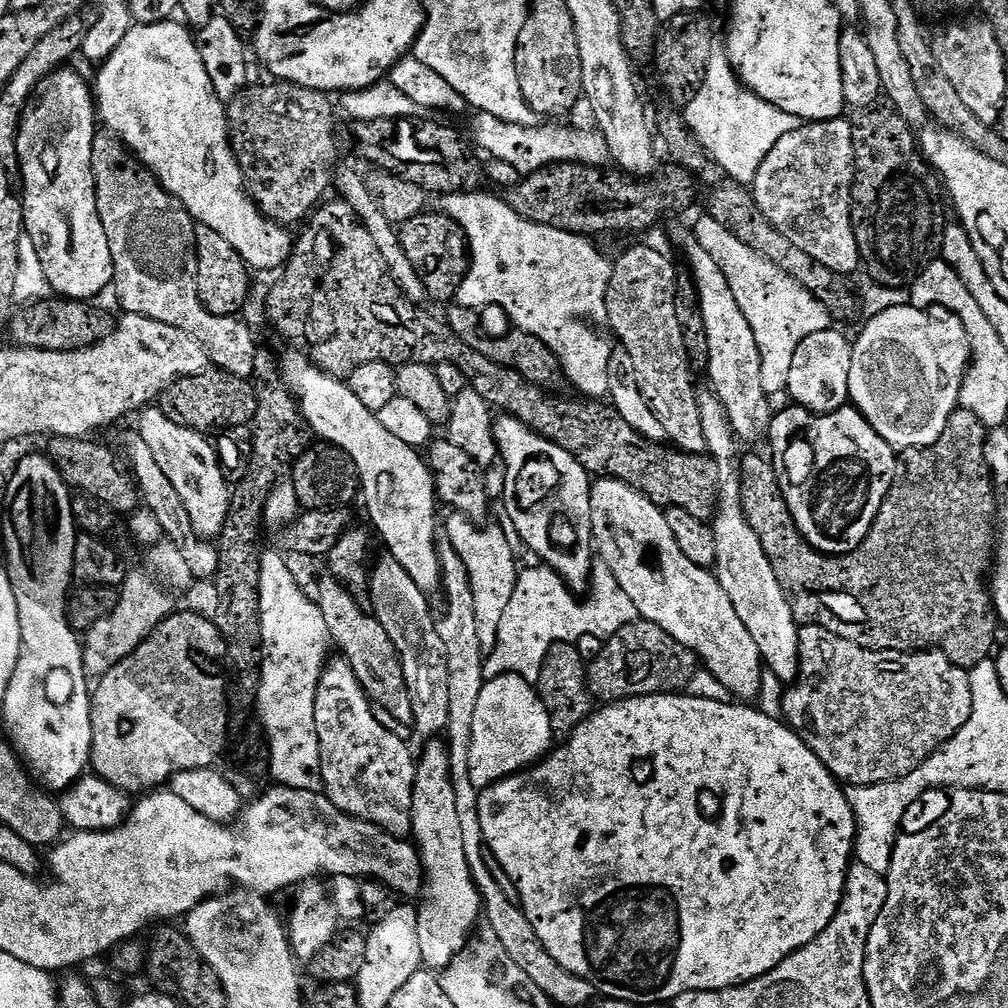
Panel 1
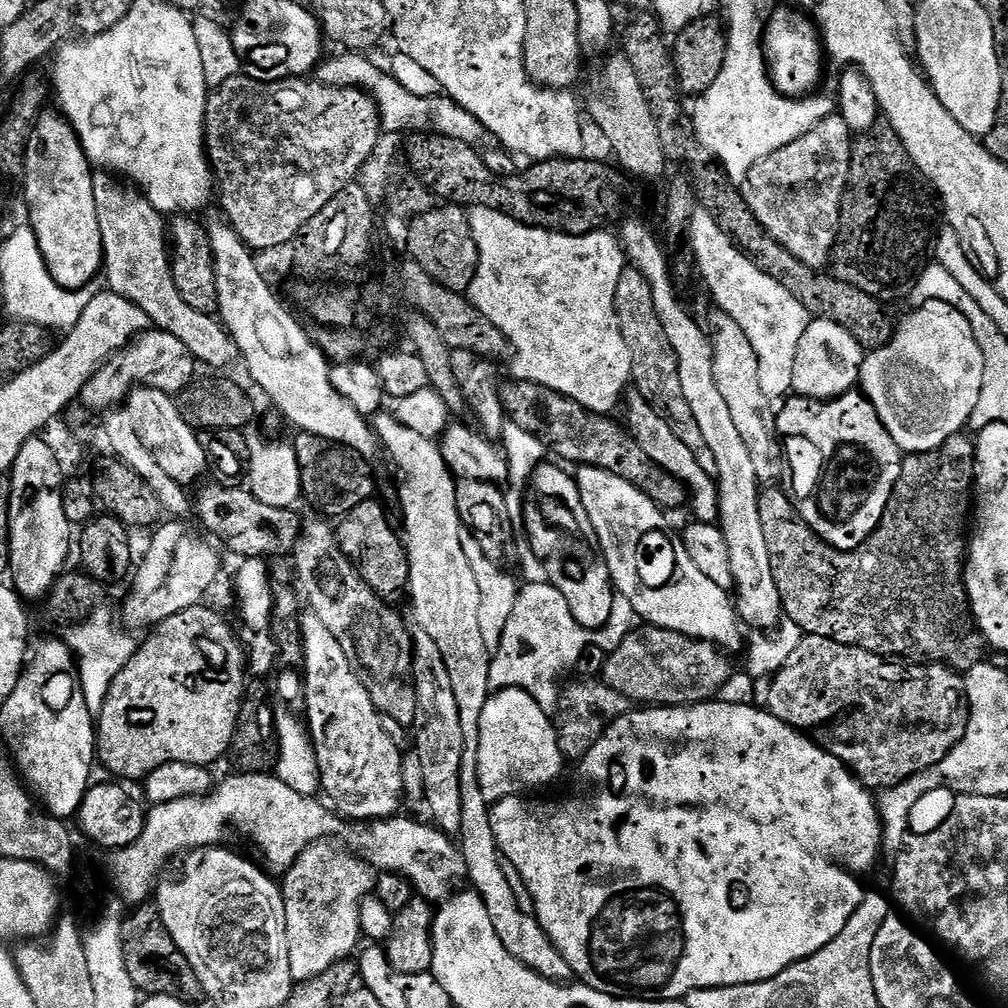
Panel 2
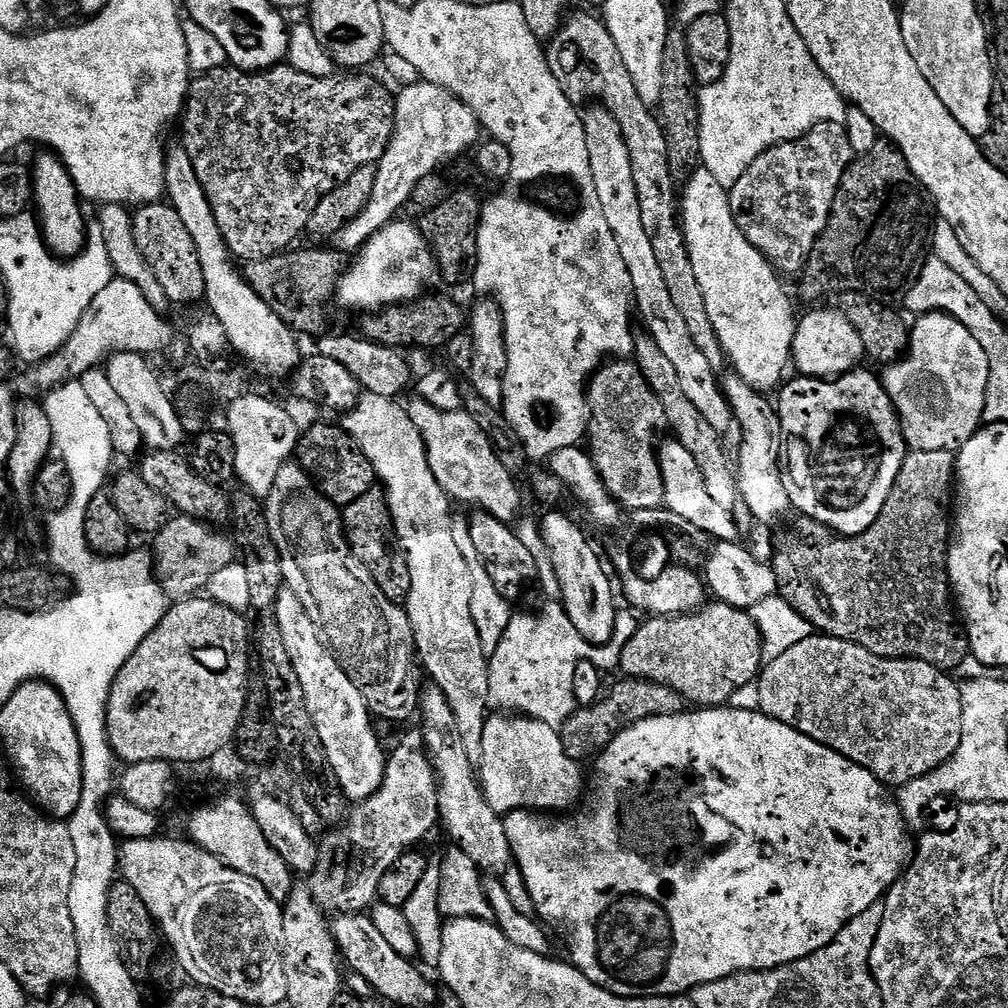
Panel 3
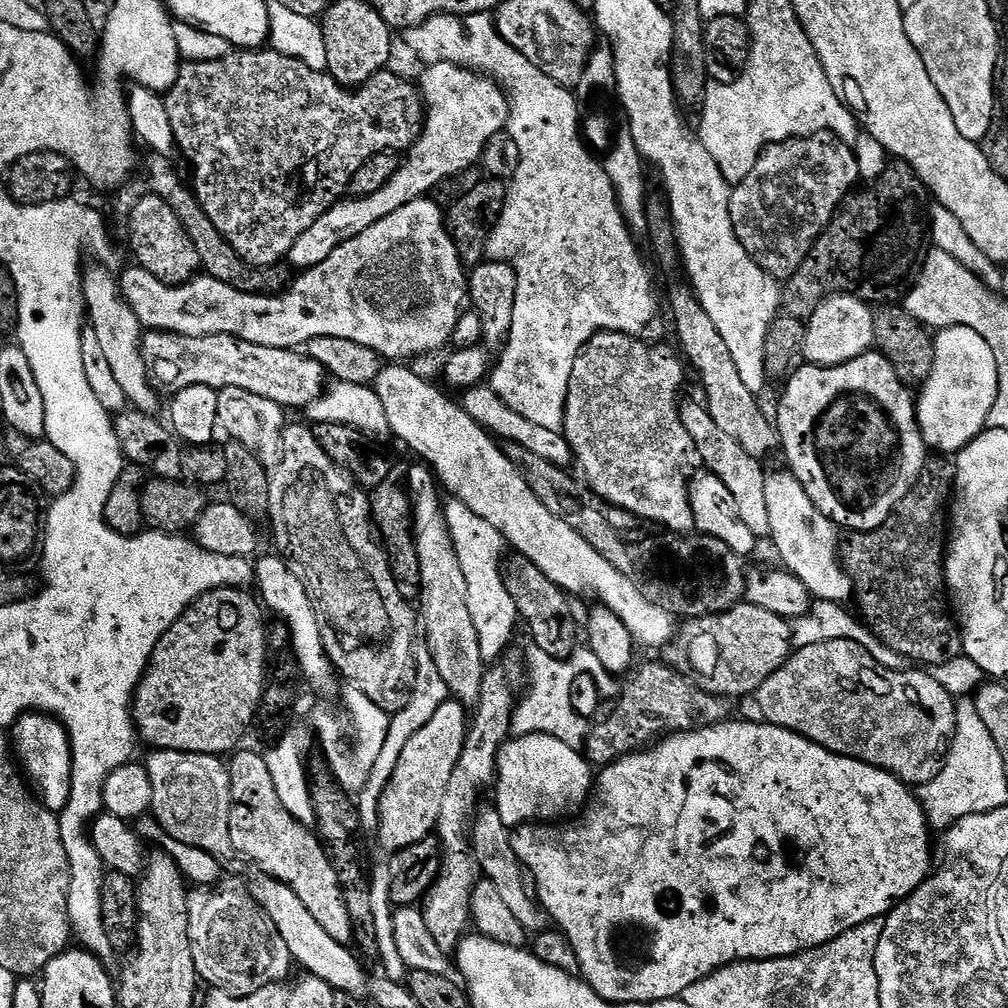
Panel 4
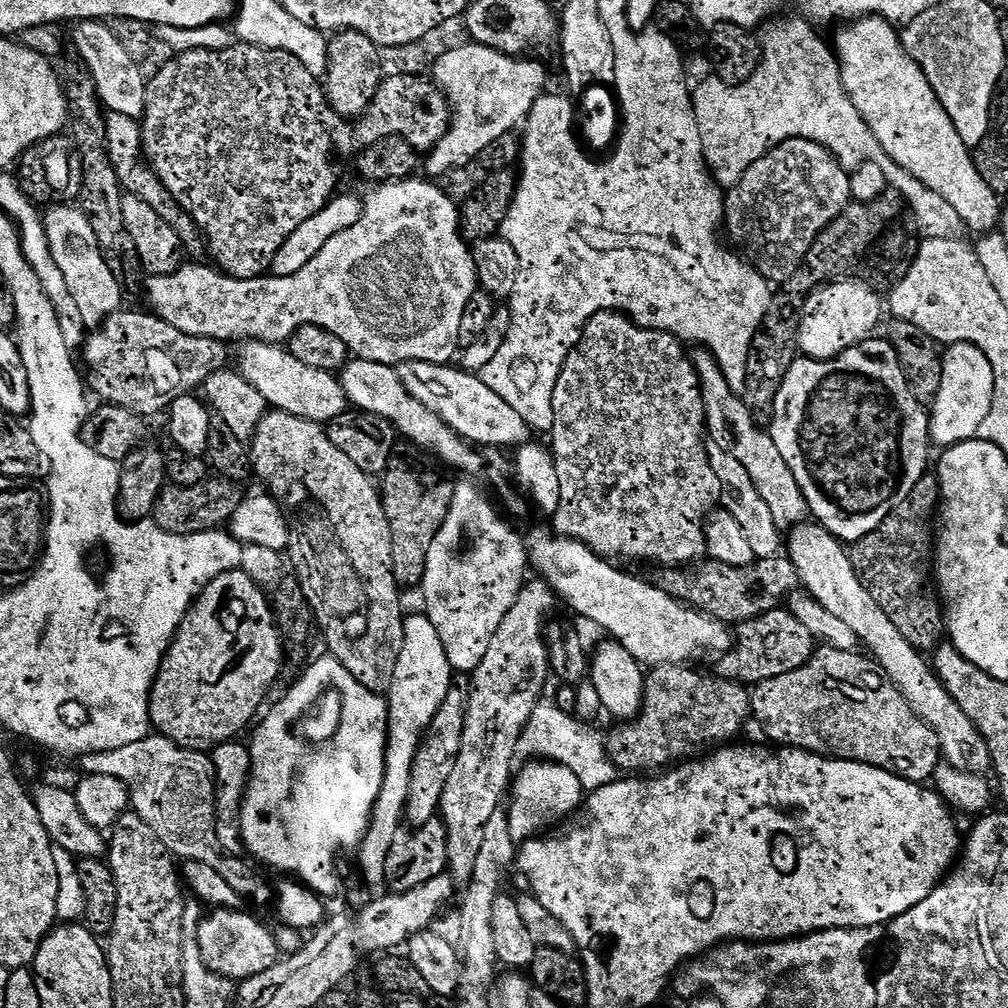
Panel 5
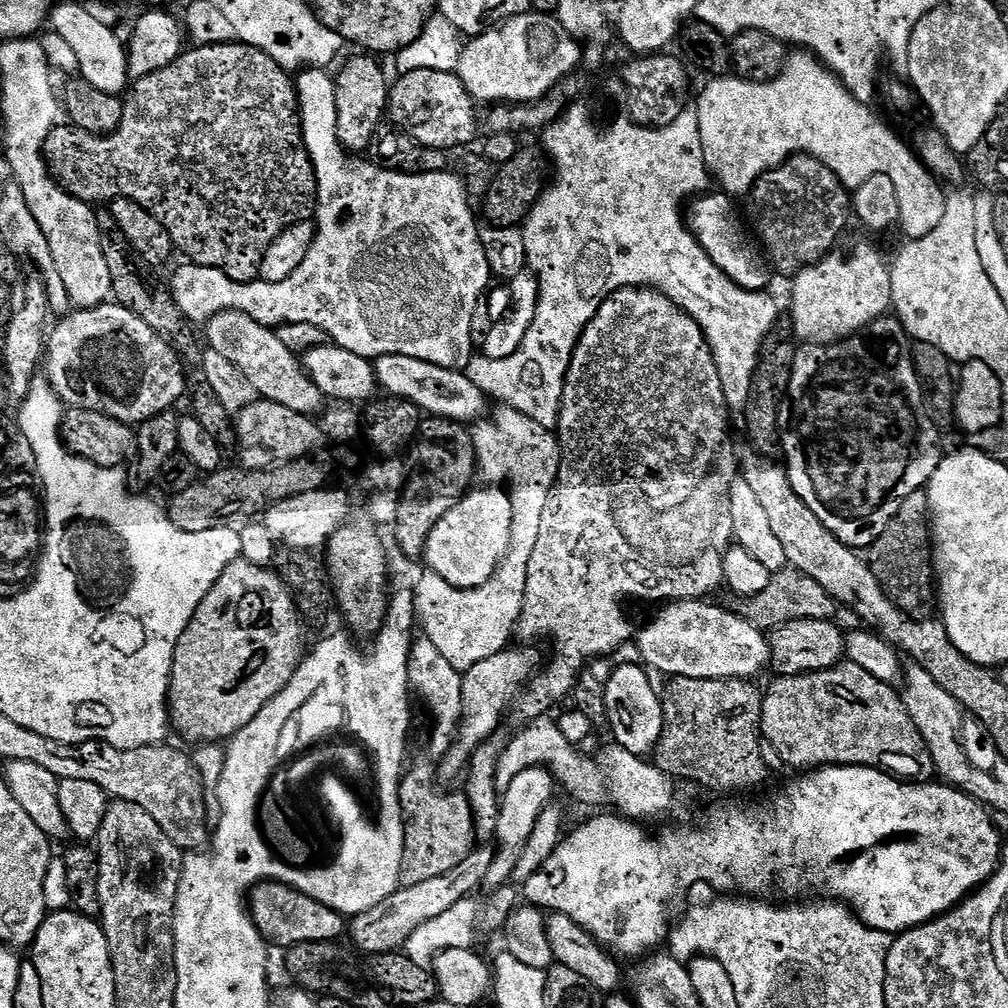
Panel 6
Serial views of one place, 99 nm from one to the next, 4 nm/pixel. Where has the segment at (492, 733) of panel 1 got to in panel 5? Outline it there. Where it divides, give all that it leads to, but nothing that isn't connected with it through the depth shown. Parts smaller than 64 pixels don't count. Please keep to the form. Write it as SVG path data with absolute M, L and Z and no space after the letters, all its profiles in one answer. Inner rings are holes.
M528 762L522 768L510 788L510 800L516 803L516 809L510 812L512 836L516 842L530 840L557 827L581 807L586 796L577 775L562 764Z

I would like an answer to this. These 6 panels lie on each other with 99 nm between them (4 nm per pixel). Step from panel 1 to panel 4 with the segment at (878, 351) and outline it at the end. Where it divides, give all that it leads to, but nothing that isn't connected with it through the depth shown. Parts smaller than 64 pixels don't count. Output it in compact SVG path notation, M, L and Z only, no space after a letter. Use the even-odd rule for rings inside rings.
M950 326L939 329L935 333L932 346L934 348L932 369L927 379L919 385L916 401L916 420L920 424L920 433L929 449L937 448L940 452L955 454L984 431L990 410L994 406L994 398L998 396L998 362L994 362L994 354L990 346L986 346L986 338L974 334L966 326Z

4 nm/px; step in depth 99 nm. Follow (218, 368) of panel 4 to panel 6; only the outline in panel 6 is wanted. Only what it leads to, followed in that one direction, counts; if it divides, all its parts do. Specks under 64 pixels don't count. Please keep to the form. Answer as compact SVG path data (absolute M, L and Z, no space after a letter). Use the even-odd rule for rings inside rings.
M109 302L99 304L96 308L69 311L61 320L64 321L53 332L51 329L46 340L46 380L55 388L56 395L65 405L96 411L129 426L139 426L143 420L169 411L173 407L172 403L180 395L185 395L184 368L176 357L177 349L164 341L150 326L146 326L130 309Z

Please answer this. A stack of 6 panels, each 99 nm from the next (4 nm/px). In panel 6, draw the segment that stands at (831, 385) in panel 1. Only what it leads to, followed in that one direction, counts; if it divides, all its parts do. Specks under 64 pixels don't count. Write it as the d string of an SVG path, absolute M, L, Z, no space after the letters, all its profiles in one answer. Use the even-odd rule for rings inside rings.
M856 244L849 252L836 252L837 250L829 251L827 254L820 257L815 264L810 264L802 271L796 273L791 277L790 284L792 284L792 328L796 331L796 336L800 342L804 344L837 344L840 340L845 340L848 336L852 336L855 332L861 332L868 324L873 324L879 320L881 316L885 315L892 308L892 287L890 286L890 278L892 273L889 265L884 264L884 260L871 248L868 244Z

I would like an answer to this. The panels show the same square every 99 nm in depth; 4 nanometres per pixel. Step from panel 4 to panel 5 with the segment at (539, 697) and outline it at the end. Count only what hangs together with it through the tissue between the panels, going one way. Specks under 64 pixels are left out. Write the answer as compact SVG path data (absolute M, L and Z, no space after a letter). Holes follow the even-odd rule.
M591 684L583 685L578 691L577 710L575 715L569 715L556 706L553 701L542 700L529 722L523 728L516 747L516 757L519 761L528 762L540 759L546 762L558 763L577 775L586 792L601 789L610 785L618 778L618 769L608 754L607 739L594 727L580 722L592 722L603 713L597 691Z

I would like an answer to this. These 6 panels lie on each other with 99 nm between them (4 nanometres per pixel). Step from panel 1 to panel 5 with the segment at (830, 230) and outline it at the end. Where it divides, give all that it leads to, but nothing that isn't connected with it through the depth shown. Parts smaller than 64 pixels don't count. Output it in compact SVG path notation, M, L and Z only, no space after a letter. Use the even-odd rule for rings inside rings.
M794 138L758 158L734 187L727 189L723 227L752 267L779 286L802 266L818 234L842 214L851 200L849 169L838 163L826 145Z

